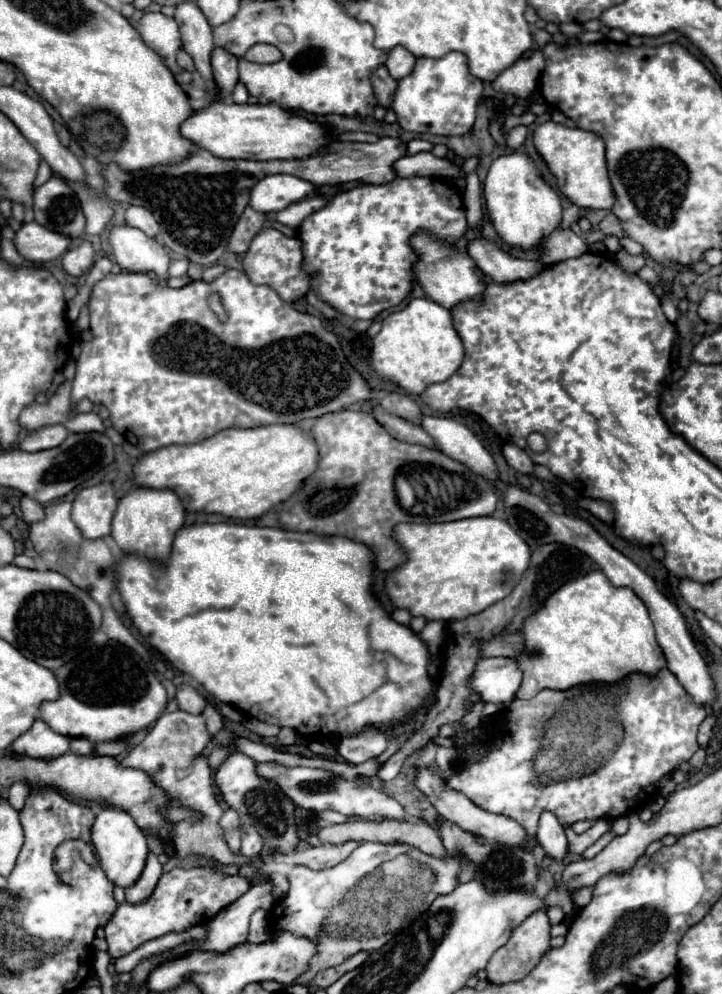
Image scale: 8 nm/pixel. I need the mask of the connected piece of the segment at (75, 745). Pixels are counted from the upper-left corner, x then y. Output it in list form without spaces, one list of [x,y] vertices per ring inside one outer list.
[[[76,737],[76,739],[70,739],[70,751],[76,753],[76,755],[90,755],[92,753],[92,741],[84,739],[84,737]]]

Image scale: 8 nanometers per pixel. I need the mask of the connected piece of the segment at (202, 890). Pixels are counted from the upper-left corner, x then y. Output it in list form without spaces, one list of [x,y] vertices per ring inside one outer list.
[[[194,867],[194,869],[172,869],[162,873],[152,895],[138,905],[128,901],[120,903],[114,915],[104,925],[104,935],[108,943],[110,957],[118,959],[142,943],[162,937],[166,933],[178,933],[188,927],[208,923],[218,911],[228,907],[232,901],[242,897],[250,889],[250,881],[240,875],[222,875],[214,867]]]

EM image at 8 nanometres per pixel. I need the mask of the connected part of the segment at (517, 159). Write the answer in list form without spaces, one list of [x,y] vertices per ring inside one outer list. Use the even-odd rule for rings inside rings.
[[[520,151],[500,155],[492,161],[484,181],[484,199],[496,233],[512,247],[536,247],[540,239],[550,235],[562,221],[562,203],[558,193],[542,179],[536,163]]]

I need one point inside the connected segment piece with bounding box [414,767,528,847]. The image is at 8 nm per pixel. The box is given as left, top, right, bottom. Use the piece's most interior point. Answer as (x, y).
(455, 806)

